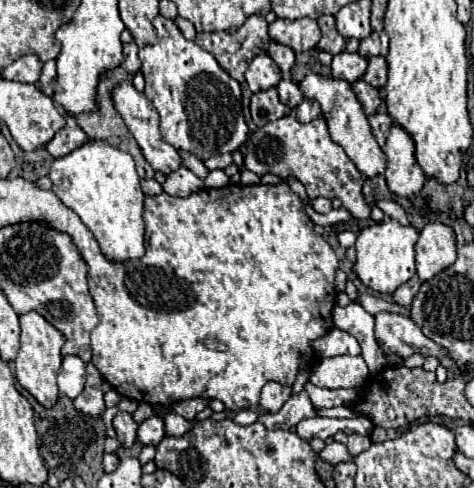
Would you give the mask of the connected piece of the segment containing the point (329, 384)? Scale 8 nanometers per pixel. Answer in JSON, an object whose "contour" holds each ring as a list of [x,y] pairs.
{"contour":[[[339,355],[321,359],[321,363],[313,369],[309,381],[317,387],[325,389],[341,389],[341,387],[355,387],[361,389],[369,379],[369,369],[361,355]]]}

